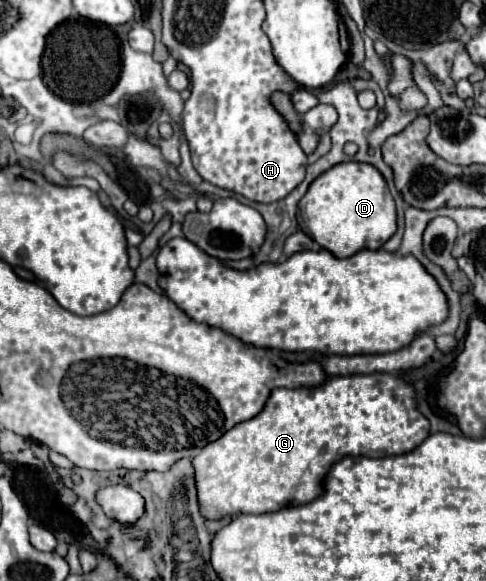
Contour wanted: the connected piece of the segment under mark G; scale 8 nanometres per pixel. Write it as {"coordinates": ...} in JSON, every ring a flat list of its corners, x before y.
{"coordinates":[[374,372,352,376,326,376,324,386,274,388,266,406,254,418,236,424,218,440,204,446,194,458,200,510,206,518,222,514,264,514,284,506,306,504,322,492,326,468,344,456,384,458,418,448,430,434,428,418,416,408,416,390,400,374]]}

